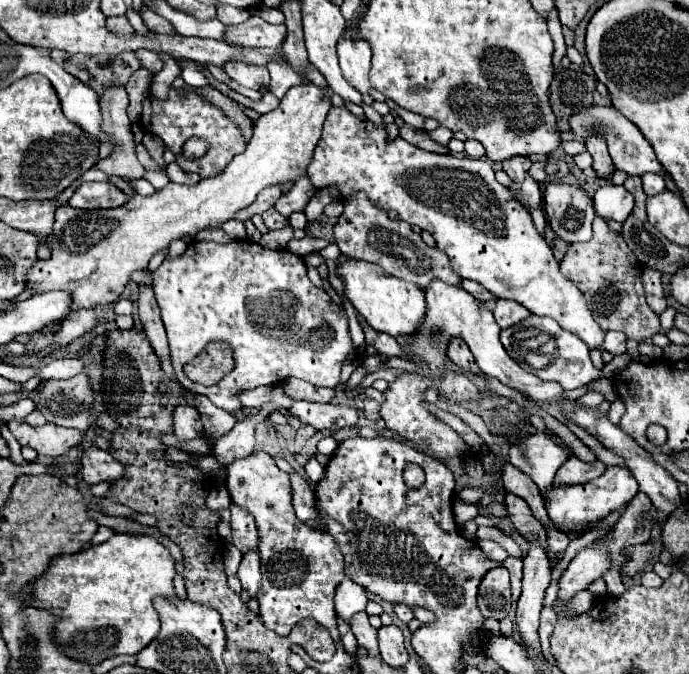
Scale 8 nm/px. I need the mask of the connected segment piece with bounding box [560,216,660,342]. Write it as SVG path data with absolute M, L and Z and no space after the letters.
M596 216L592 240L568 246L568 252L560 262L560 270L584 292L588 308L602 330L620 330L636 342L652 338L660 332L658 314L654 314L646 304L642 268L636 262L636 256L630 252L628 244L624 244L624 238L618 232L610 230L606 220L600 220Z

